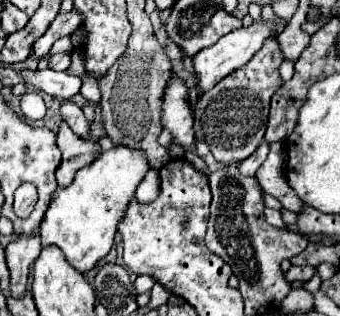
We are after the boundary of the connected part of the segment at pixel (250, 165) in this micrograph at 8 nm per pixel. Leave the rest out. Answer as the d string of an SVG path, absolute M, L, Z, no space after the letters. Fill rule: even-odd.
M262 142L260 146L258 146L258 150L250 156L250 158L246 158L246 160L242 160L240 162L240 172L244 172L244 176L254 176L256 174L256 170L262 166L262 162L266 160L266 156L268 156L268 144L266 142Z

